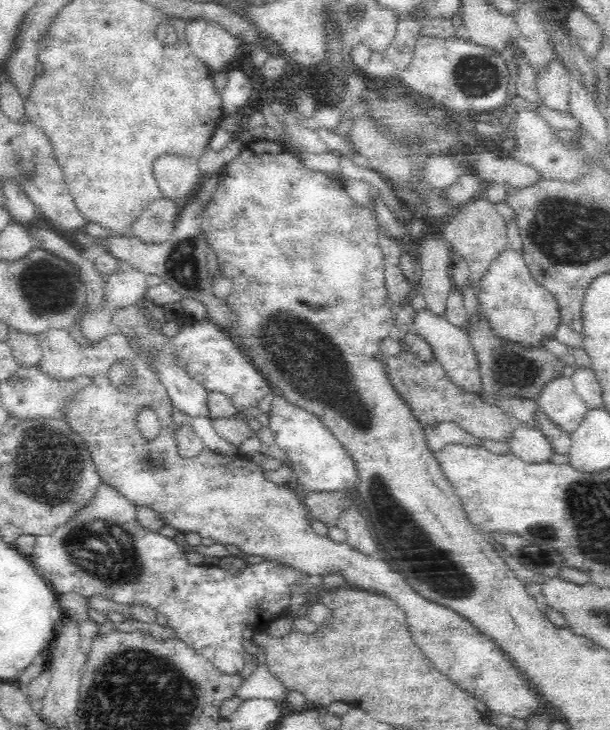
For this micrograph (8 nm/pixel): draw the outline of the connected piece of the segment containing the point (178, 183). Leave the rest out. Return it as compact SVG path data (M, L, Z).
M160 158L154 162L154 176L160 184L162 196L166 200L186 202L198 194L198 166L196 162L178 158Z

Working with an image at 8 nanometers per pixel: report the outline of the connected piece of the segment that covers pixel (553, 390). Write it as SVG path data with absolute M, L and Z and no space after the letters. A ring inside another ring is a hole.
M554 378L540 388L536 404L546 412L552 424L562 432L572 436L590 412L588 402L576 392L572 378Z

